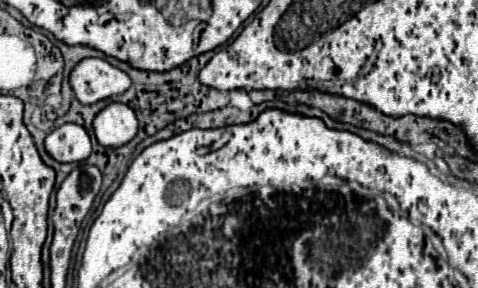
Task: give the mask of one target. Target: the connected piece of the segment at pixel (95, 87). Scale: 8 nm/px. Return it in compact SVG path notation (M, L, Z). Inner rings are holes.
M85 58L71 72L71 88L81 104L95 104L111 96L123 94L131 86L131 78L101 58Z

